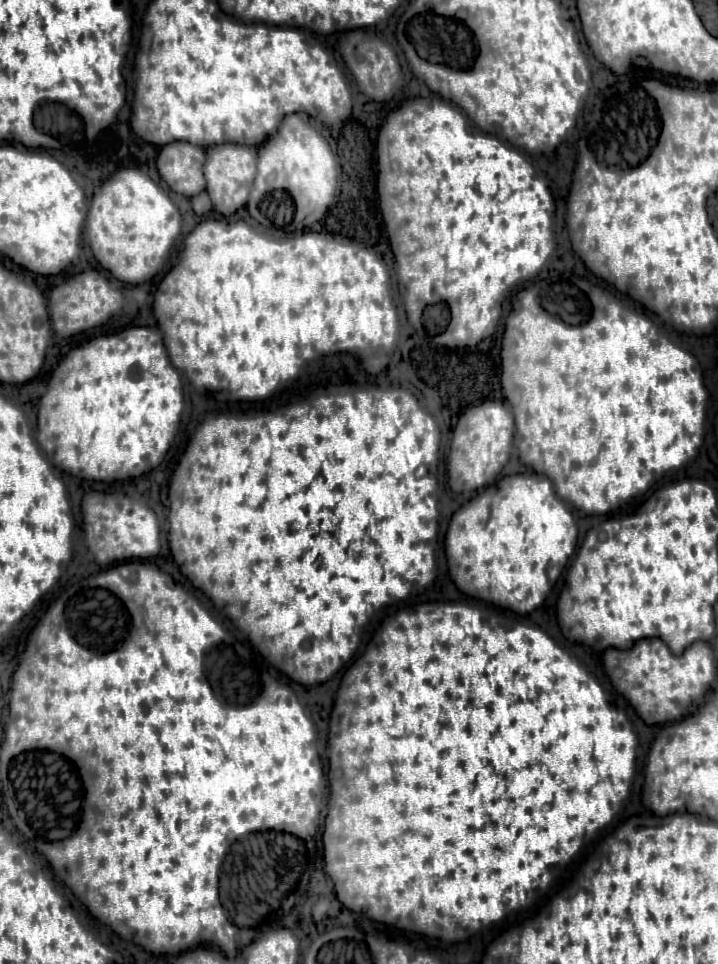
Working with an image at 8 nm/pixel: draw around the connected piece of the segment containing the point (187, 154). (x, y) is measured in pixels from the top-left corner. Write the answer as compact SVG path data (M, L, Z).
M171 142L171 144L165 144L157 156L157 170L161 174L161 178L167 182L167 186L173 190L173 192L179 192L183 196L195 196L199 192L205 190L205 178L203 178L203 154L205 154L205 148L201 146L195 146L195 144L189 144L189 142Z

